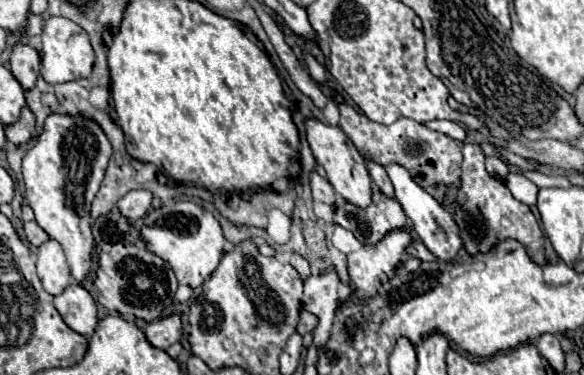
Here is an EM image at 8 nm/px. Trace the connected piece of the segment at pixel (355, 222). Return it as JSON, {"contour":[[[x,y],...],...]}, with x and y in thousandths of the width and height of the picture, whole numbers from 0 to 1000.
{"contour":[[[640,501],[637,544],[627,555],[582,533],[572,555],[572,592],[603,619],[620,651],[647,645],[664,613],[678,613],[678,603],[699,603],[688,549],[647,501]]]}

